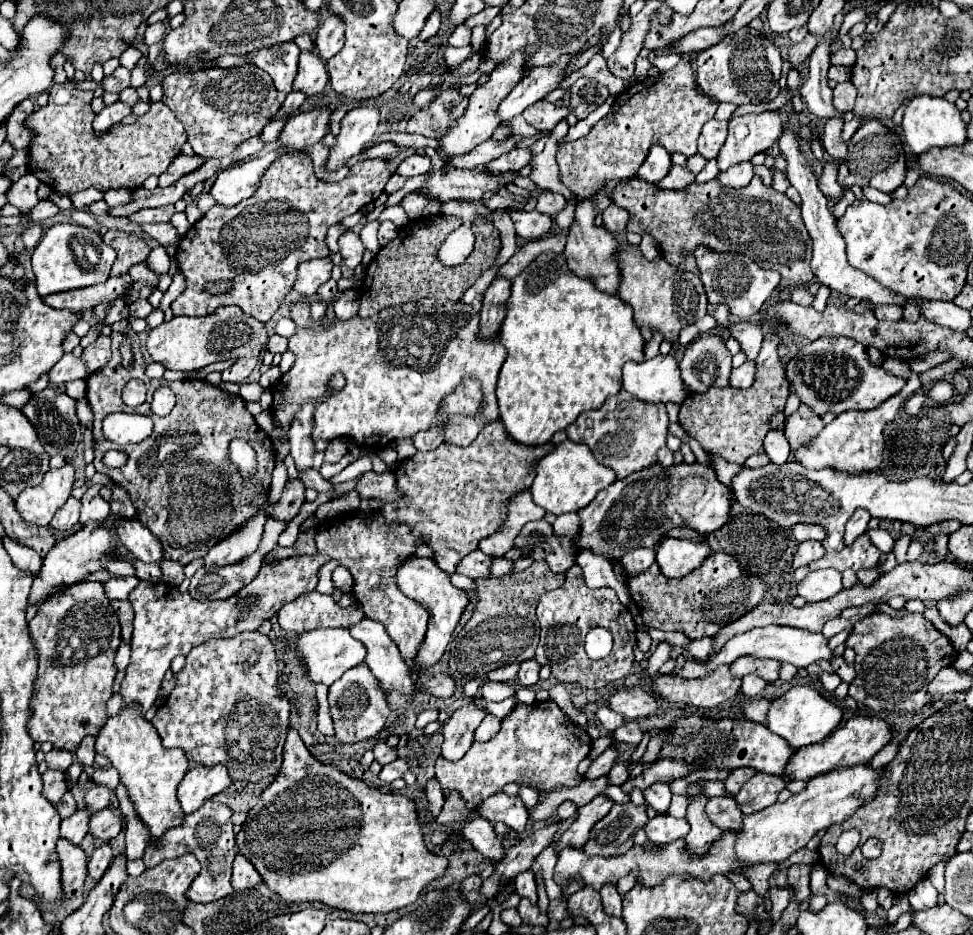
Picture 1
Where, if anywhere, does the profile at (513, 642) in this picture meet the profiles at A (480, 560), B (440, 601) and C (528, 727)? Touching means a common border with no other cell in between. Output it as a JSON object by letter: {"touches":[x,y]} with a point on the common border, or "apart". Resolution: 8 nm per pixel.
{"A":{"touches":[482,578]},"B":{"touches":[448,644]},"C":"apart"}

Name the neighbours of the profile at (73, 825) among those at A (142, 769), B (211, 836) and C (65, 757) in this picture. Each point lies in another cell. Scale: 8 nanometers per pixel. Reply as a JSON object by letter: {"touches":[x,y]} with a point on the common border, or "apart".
{"A":"apart","B":"apart","C":"apart"}

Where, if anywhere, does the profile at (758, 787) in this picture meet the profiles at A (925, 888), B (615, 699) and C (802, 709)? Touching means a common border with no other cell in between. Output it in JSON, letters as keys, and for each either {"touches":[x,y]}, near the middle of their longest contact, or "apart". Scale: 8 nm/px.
{"A":"apart","B":"apart","C":"apart"}

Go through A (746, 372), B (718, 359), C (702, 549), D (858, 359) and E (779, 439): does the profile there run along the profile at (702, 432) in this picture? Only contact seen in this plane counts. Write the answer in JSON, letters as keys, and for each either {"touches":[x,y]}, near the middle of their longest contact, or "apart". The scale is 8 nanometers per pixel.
{"A":{"touches":[750,385]},"B":{"touches":[708,389]},"C":"apart","D":{"touches":[785,375]},"E":{"touches":[763,441]}}

